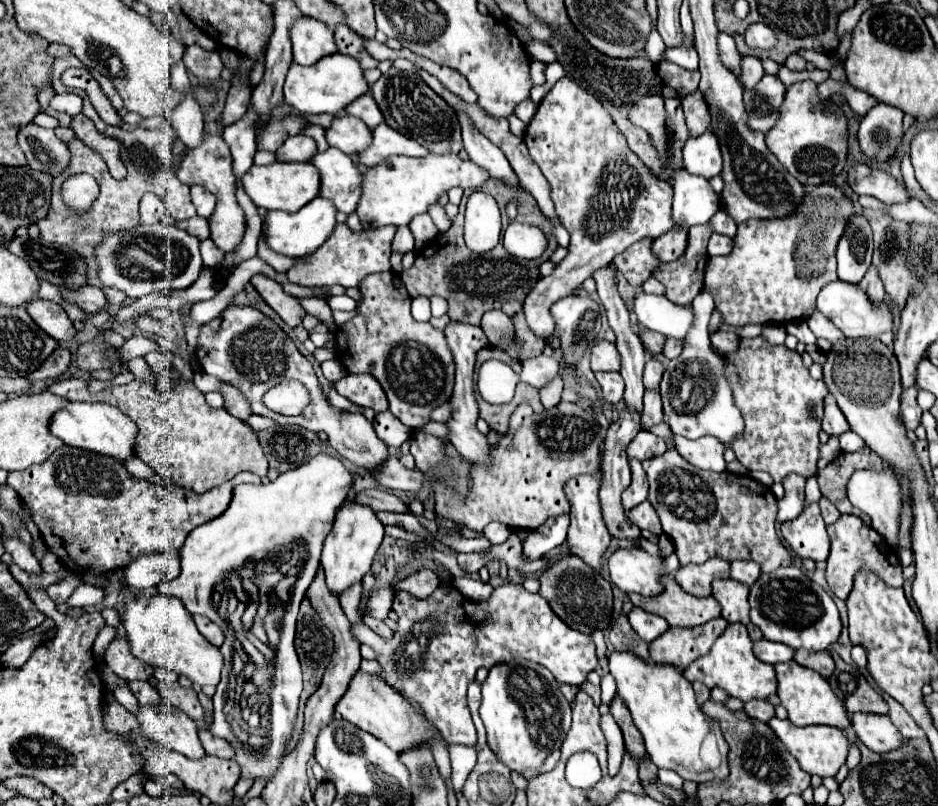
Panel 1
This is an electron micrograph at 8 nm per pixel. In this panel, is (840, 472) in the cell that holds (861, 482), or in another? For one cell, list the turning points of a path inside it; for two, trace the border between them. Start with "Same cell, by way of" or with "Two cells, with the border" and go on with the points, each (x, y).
Two cells, with the border (871, 526), (872, 520), (870, 517), (849, 502), (847, 486), (856, 471), (882, 471), (885, 464)

